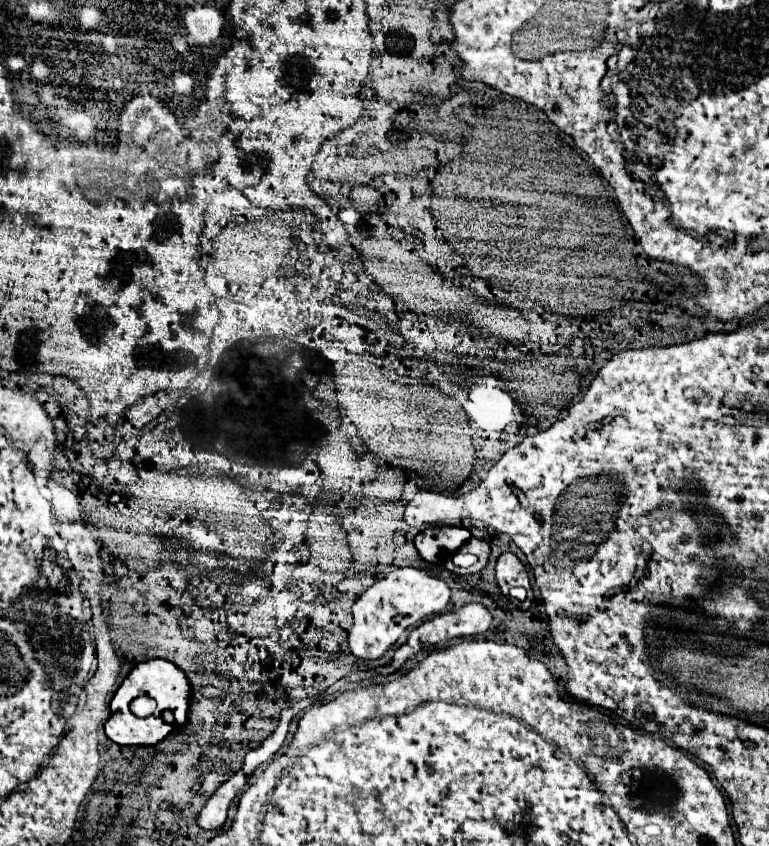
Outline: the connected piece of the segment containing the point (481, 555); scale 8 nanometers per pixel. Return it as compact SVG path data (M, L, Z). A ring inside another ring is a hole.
M471 538L463 548L461 548L463 554L475 554L477 556L477 562L469 568L457 568L451 558L445 560L445 568L457 576L467 576L467 574L475 574L475 572L481 572L485 566L487 566L487 560L489 560L489 544L483 542L483 540L477 540L477 538Z

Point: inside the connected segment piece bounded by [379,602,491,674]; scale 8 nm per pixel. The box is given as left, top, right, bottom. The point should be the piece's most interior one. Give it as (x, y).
(472, 619)

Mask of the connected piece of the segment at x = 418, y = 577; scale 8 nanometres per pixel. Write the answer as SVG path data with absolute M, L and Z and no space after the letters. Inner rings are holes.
M397 568L389 572L385 578L377 580L369 590L365 590L361 598L353 604L355 622L349 632L351 654L361 660L381 658L407 628L413 628L425 618L443 612L449 604L449 596L449 586L443 580L425 574L423 570Z

